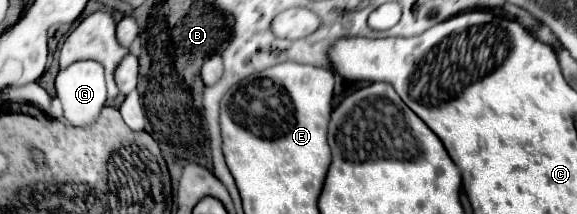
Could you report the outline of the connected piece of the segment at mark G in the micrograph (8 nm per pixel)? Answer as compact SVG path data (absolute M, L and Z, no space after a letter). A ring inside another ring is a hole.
M79 60L65 70L61 70L55 78L57 98L63 102L65 120L71 126L89 126L95 122L95 116L105 106L107 100L107 88L105 88L105 74L103 66L95 60Z

